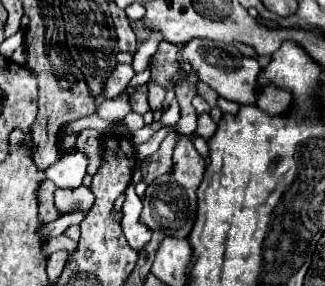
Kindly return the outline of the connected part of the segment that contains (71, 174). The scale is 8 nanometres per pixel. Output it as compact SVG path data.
M80 151L68 153L62 159L58 159L54 165L46 169L46 177L56 183L60 189L74 189L82 185L82 177L86 175L88 157Z

